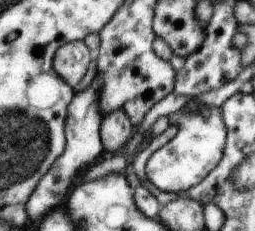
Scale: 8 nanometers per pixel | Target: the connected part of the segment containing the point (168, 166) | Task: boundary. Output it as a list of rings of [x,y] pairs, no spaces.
[[[206,105],[185,107],[168,116],[169,125],[175,125],[175,136],[157,151],[145,164],[147,180],[161,192],[181,192],[201,181],[215,168],[222,156],[226,130],[219,109]]]

